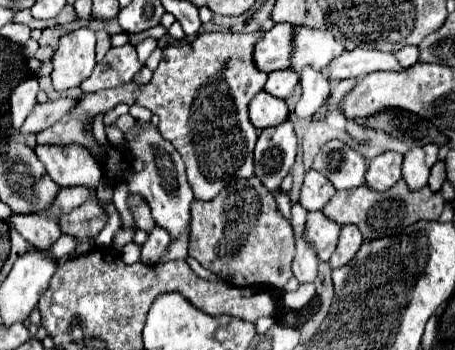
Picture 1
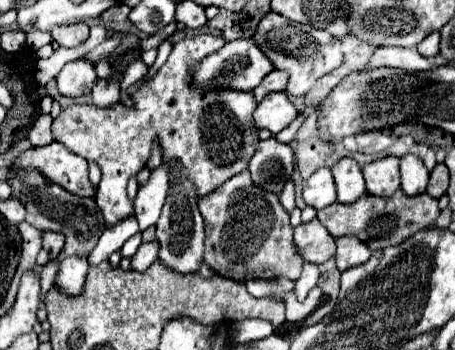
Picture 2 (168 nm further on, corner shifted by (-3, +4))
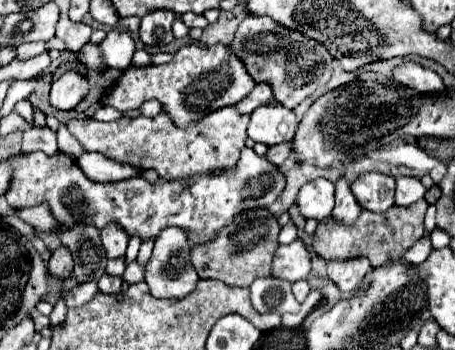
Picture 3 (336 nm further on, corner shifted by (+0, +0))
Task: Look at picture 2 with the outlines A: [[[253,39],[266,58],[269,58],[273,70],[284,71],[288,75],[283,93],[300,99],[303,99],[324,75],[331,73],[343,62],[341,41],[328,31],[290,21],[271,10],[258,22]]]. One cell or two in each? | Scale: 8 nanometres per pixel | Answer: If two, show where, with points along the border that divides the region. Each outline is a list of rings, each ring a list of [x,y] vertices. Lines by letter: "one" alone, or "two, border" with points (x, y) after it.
A: one

